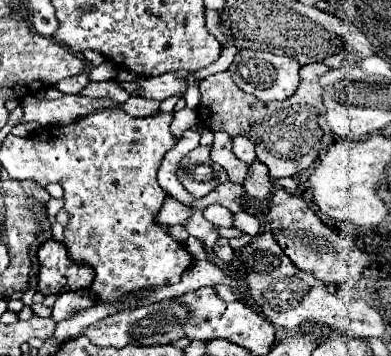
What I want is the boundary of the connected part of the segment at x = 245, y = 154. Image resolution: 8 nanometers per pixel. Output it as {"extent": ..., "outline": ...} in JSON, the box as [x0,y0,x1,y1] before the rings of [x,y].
{"extent":[233,137,255,165],"outline":[[[235,137],[233,139],[233,153],[237,159],[241,159],[243,163],[251,165],[255,161],[255,151],[253,151],[255,143],[249,137]]]}

